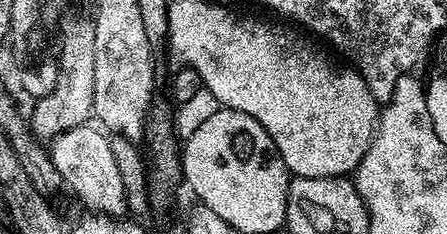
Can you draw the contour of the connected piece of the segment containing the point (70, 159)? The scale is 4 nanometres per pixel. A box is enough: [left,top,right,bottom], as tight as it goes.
[50,123,128,217]

